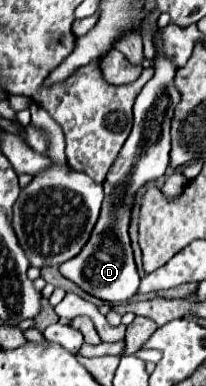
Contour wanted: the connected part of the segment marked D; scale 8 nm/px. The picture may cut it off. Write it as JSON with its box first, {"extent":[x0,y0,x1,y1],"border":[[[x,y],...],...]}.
{"extent":[60,52,180,302],"border":[[[158,52],[154,60],[154,76],[142,88],[134,104],[134,126],[124,142],[118,158],[114,160],[106,180],[104,180],[104,202],[98,224],[86,244],[86,248],[72,260],[60,266],[60,274],[80,286],[94,298],[106,302],[126,302],[130,300],[140,286],[140,276],[132,258],[128,224],[130,224],[130,208],[134,202],[134,194],[140,186],[150,180],[164,176],[170,162],[170,120],[176,104],[180,102],[180,94],[174,86],[174,74],[178,66],[164,52]]]}

